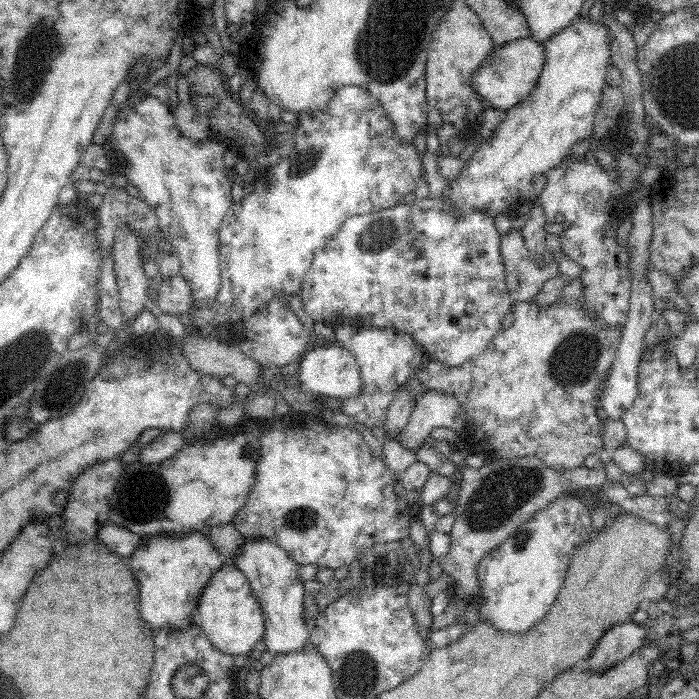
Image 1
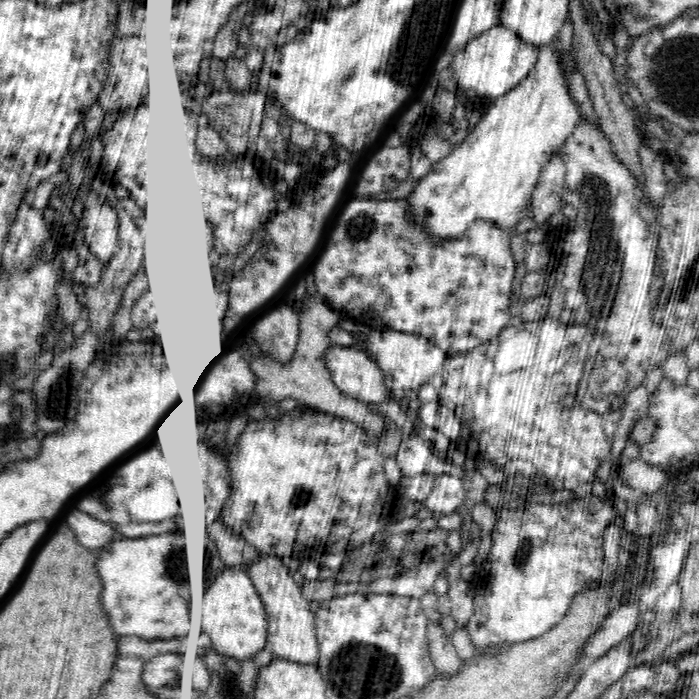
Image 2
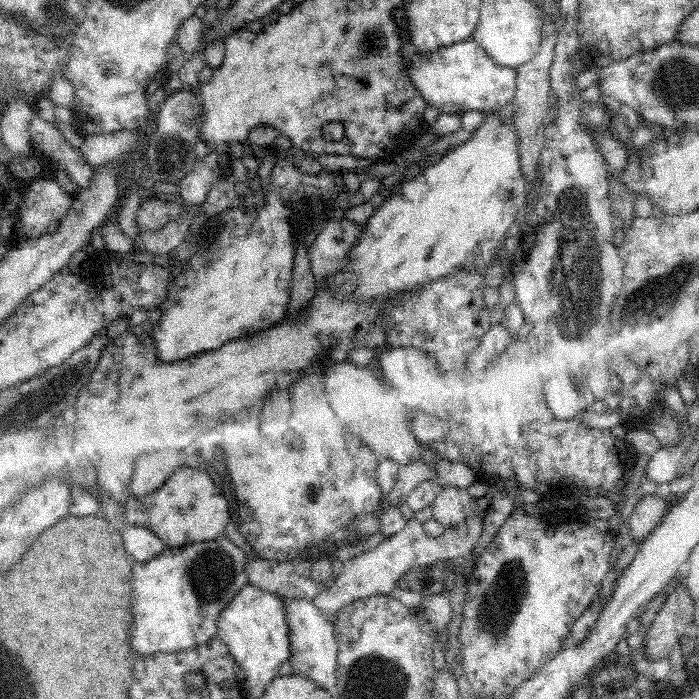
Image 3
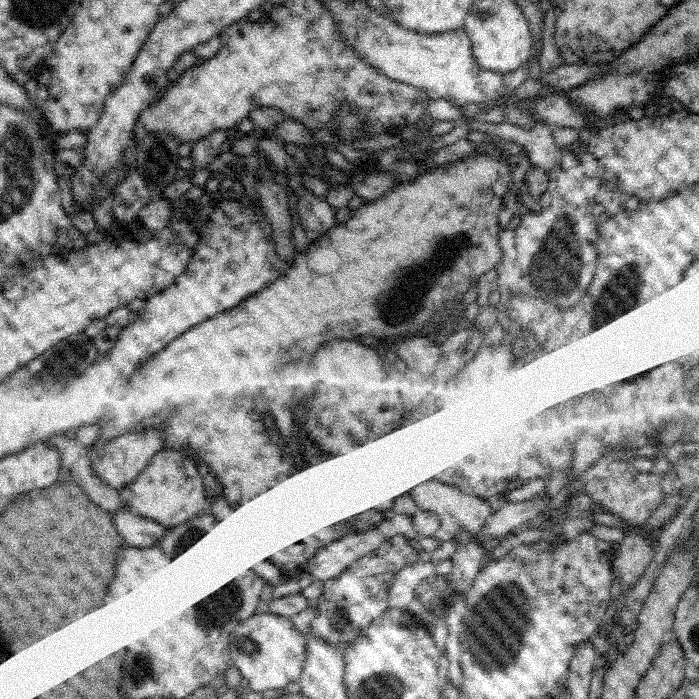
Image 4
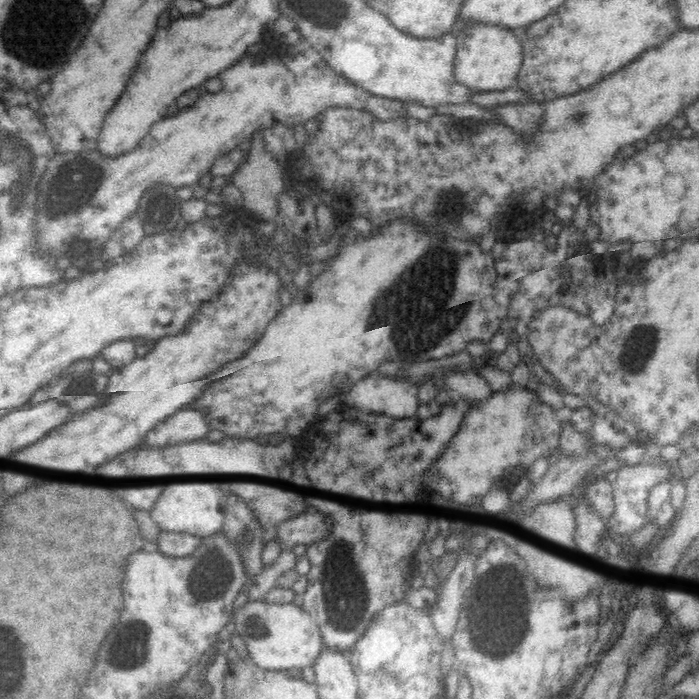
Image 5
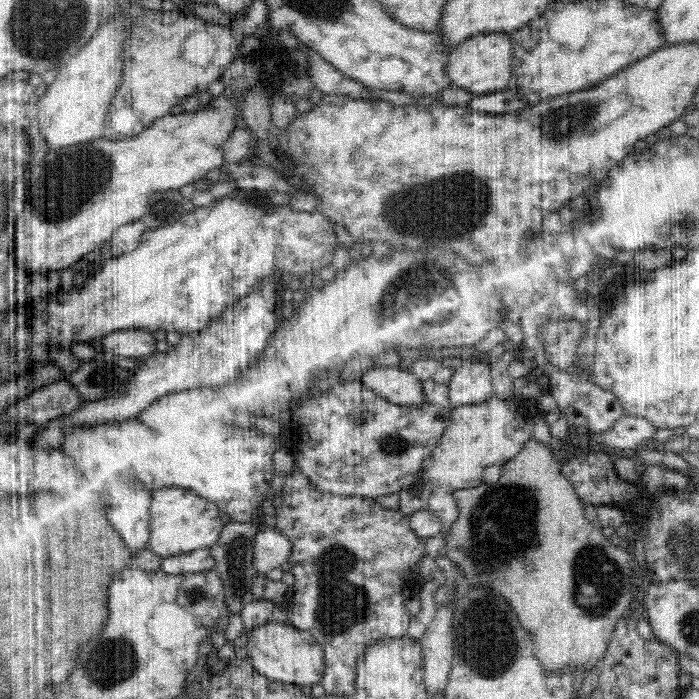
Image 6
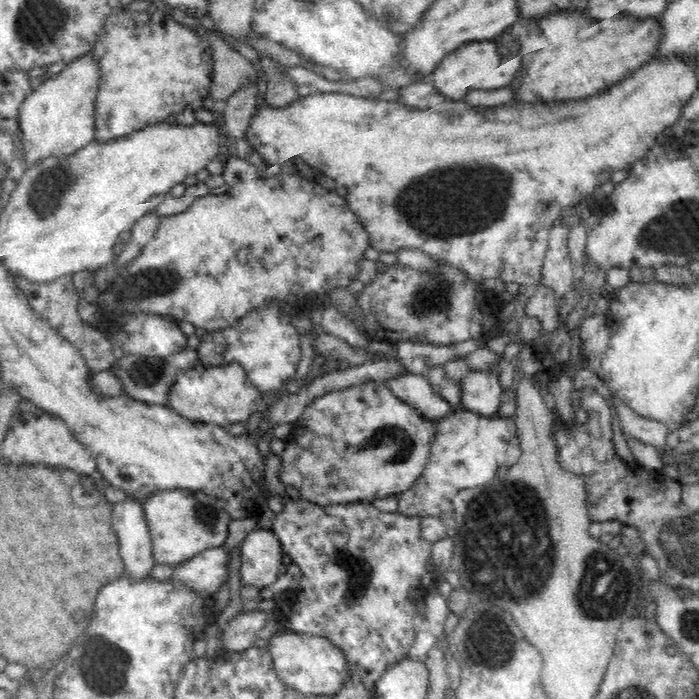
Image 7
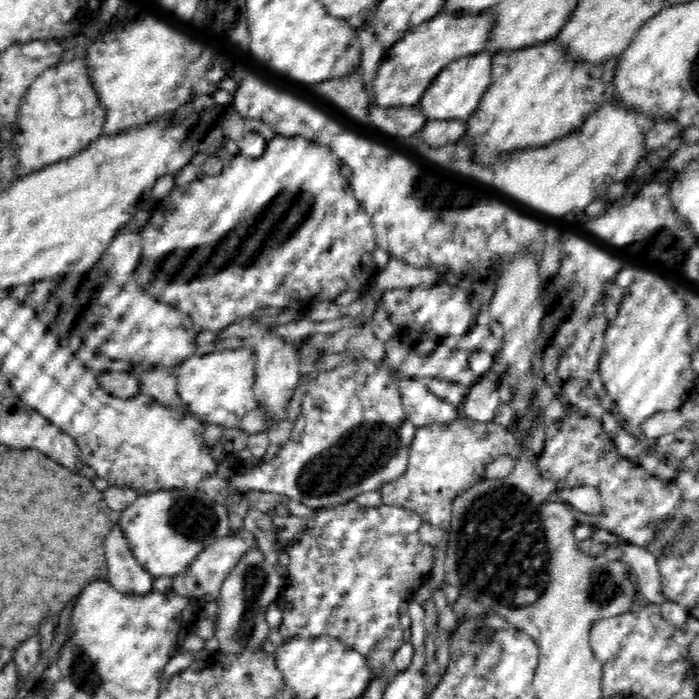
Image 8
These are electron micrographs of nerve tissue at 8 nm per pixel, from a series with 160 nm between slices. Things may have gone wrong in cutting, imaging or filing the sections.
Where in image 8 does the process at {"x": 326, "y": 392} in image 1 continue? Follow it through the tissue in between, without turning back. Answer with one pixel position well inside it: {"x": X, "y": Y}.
{"x": 421, "y": 409}

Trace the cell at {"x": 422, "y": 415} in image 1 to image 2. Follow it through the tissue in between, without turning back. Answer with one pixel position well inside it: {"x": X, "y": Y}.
{"x": 415, "y": 457}

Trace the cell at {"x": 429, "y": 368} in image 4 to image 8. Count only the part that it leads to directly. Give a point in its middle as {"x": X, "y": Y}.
{"x": 481, "y": 399}

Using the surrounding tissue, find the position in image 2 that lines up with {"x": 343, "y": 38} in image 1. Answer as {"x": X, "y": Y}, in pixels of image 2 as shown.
{"x": 379, "y": 49}

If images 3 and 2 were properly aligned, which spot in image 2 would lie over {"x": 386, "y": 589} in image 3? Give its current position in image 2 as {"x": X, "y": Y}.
{"x": 378, "y": 584}

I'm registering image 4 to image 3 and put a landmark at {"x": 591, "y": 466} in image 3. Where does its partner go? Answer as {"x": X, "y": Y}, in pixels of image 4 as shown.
{"x": 597, "y": 481}

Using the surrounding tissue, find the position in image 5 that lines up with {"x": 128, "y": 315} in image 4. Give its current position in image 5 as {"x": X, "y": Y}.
{"x": 129, "y": 345}

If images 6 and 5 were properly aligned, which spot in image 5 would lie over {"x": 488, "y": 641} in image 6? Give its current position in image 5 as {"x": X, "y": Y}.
{"x": 496, "y": 624}

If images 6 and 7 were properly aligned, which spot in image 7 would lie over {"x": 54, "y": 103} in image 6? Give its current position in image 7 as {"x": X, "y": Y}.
{"x": 51, "y": 104}

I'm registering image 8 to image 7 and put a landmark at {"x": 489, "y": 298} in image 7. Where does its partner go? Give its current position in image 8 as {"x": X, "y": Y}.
{"x": 485, "y": 289}

